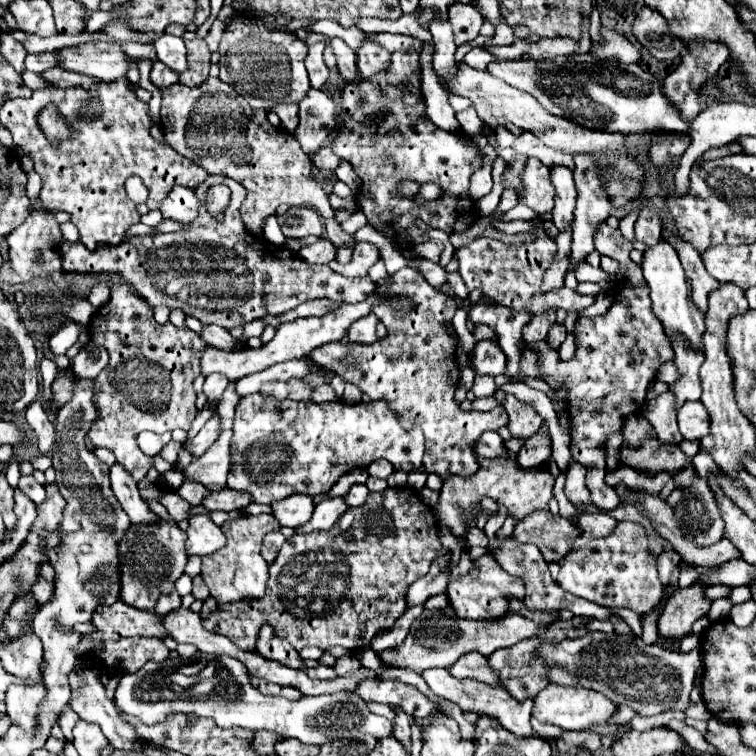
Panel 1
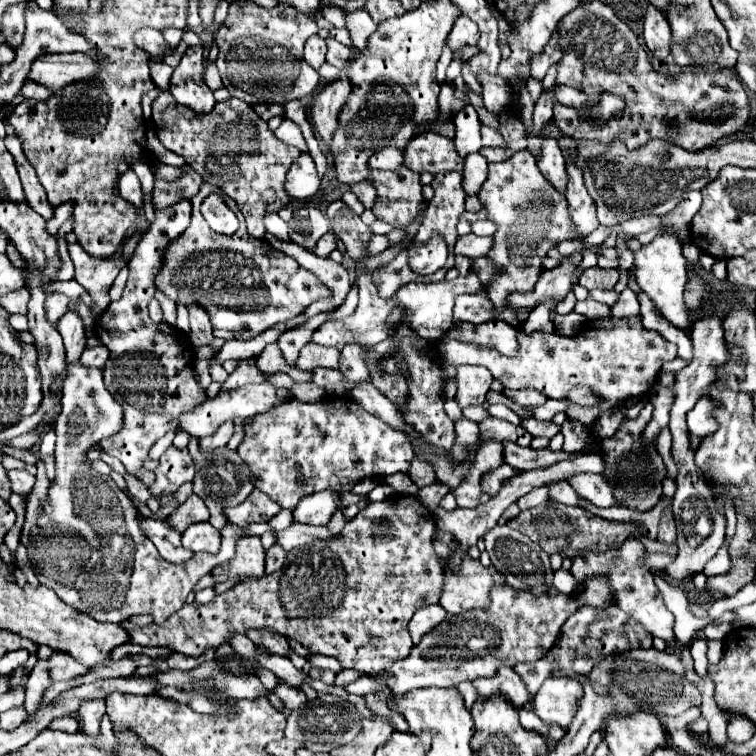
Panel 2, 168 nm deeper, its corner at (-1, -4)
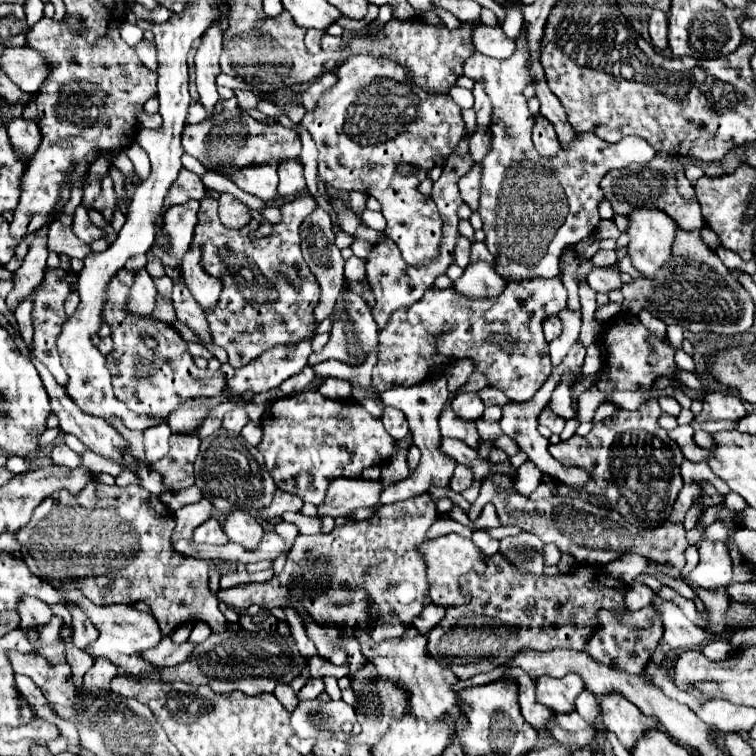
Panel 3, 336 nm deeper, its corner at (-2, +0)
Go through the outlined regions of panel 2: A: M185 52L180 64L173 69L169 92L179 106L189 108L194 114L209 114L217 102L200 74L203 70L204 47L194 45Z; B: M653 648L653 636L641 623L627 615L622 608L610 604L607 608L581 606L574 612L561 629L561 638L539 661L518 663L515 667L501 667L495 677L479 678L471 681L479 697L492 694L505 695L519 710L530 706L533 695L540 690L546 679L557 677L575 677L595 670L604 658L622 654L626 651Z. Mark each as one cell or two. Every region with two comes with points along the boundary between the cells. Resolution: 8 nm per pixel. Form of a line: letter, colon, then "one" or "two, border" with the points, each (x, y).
A: one
B: two, border (513, 667), (513, 670), (528, 687), (532, 696)

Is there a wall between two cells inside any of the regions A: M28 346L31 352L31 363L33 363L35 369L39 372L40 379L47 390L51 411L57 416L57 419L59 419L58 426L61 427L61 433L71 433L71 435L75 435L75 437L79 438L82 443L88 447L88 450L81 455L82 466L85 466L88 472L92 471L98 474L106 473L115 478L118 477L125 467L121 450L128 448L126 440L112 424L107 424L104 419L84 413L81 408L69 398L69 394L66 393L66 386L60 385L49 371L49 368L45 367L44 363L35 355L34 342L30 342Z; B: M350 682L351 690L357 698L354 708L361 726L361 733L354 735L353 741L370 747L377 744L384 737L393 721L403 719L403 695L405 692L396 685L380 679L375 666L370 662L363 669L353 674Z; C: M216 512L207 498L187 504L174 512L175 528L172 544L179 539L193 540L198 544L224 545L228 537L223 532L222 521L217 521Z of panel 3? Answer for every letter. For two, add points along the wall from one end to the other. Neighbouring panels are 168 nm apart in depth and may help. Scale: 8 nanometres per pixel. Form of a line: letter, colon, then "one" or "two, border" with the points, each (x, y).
A: two, border (88, 450), (113, 458), (123, 464)
B: one
C: two, border (215, 516), (202, 522), (192, 532), (192, 539)

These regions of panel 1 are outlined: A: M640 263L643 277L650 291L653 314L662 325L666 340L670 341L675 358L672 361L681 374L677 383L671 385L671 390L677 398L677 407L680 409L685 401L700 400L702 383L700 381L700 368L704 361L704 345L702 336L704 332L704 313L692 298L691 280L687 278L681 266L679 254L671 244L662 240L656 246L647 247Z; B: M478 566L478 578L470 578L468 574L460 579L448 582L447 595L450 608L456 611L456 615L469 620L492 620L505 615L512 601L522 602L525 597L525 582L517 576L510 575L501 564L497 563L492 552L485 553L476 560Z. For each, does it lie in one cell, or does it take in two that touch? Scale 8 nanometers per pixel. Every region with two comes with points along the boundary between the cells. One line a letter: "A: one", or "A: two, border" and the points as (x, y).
A: two, border (670, 342), (680, 335), (693, 349), (701, 352)
B: one

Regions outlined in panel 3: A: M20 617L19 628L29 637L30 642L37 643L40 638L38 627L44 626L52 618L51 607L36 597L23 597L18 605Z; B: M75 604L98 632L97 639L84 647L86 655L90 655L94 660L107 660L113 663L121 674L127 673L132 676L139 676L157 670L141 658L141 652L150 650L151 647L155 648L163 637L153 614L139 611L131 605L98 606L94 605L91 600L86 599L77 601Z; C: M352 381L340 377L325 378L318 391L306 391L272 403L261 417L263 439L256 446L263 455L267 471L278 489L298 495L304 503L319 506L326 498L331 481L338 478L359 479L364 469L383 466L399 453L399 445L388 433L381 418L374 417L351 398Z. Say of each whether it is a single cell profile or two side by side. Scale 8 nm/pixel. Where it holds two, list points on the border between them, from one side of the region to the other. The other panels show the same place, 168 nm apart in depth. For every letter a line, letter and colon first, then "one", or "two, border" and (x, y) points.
A: one
B: one
C: two, border (318, 391), (330, 398), (351, 398)

